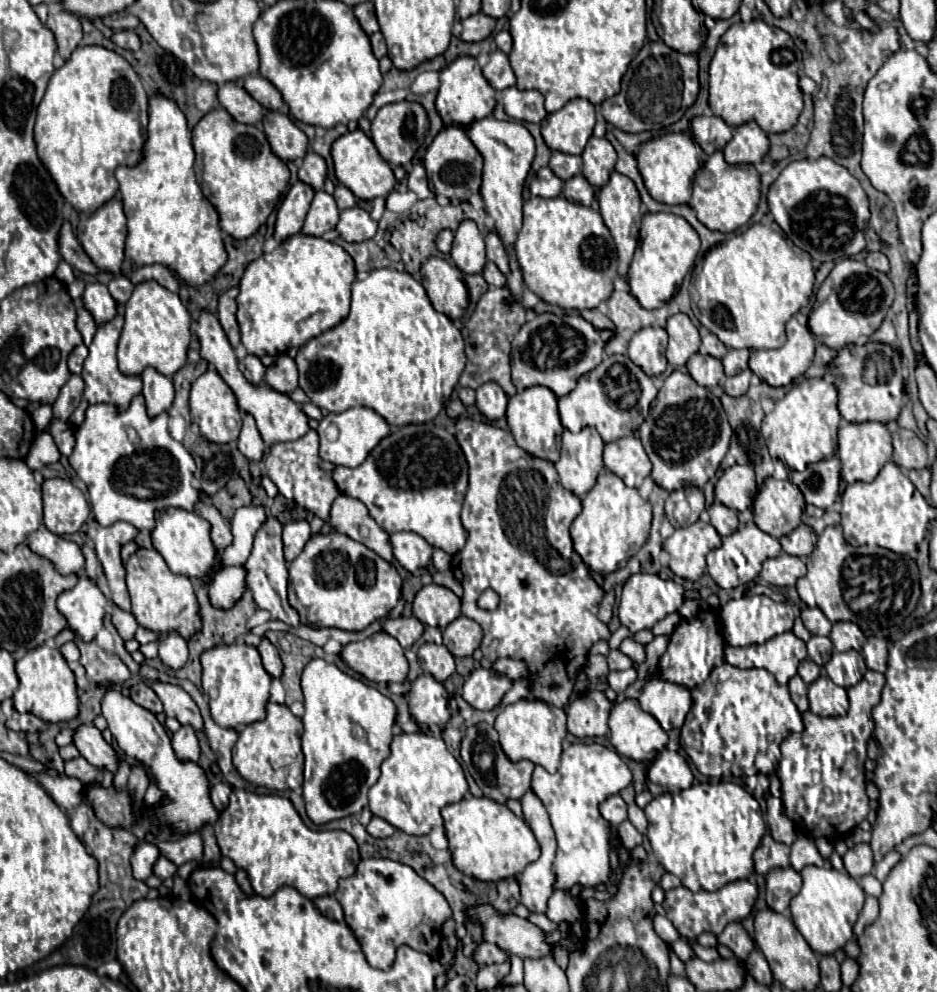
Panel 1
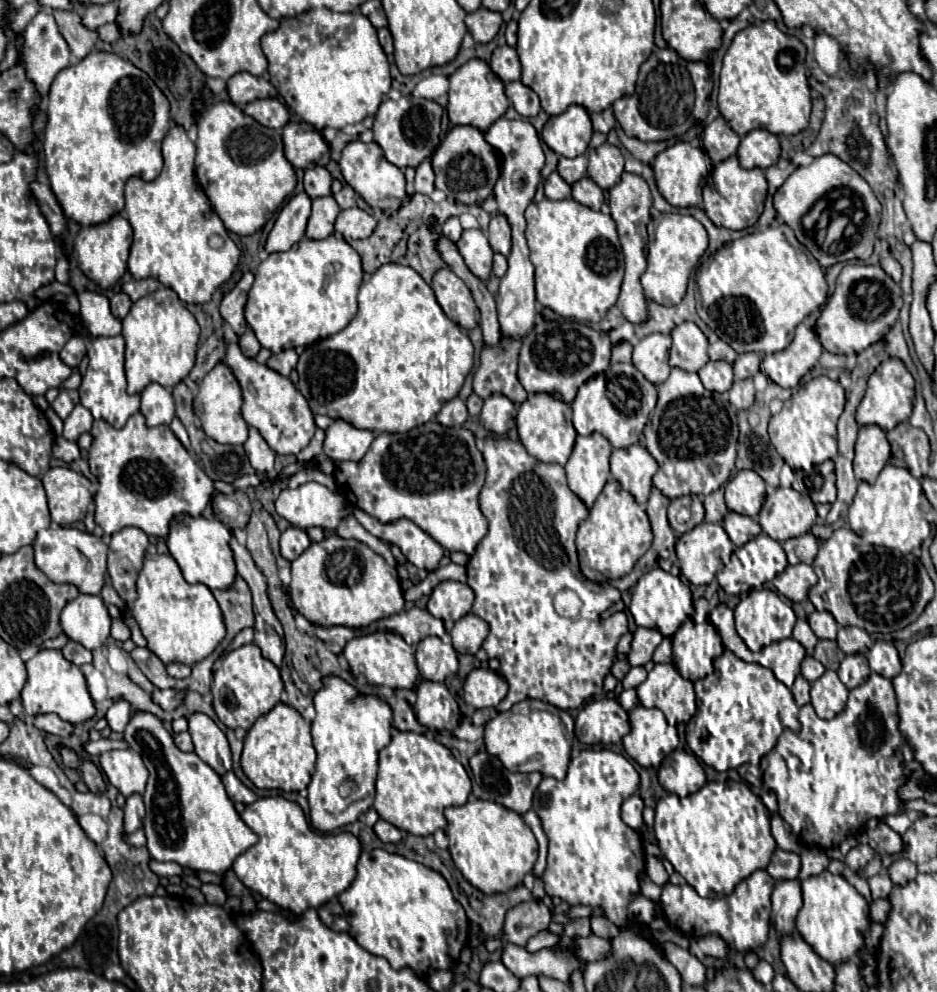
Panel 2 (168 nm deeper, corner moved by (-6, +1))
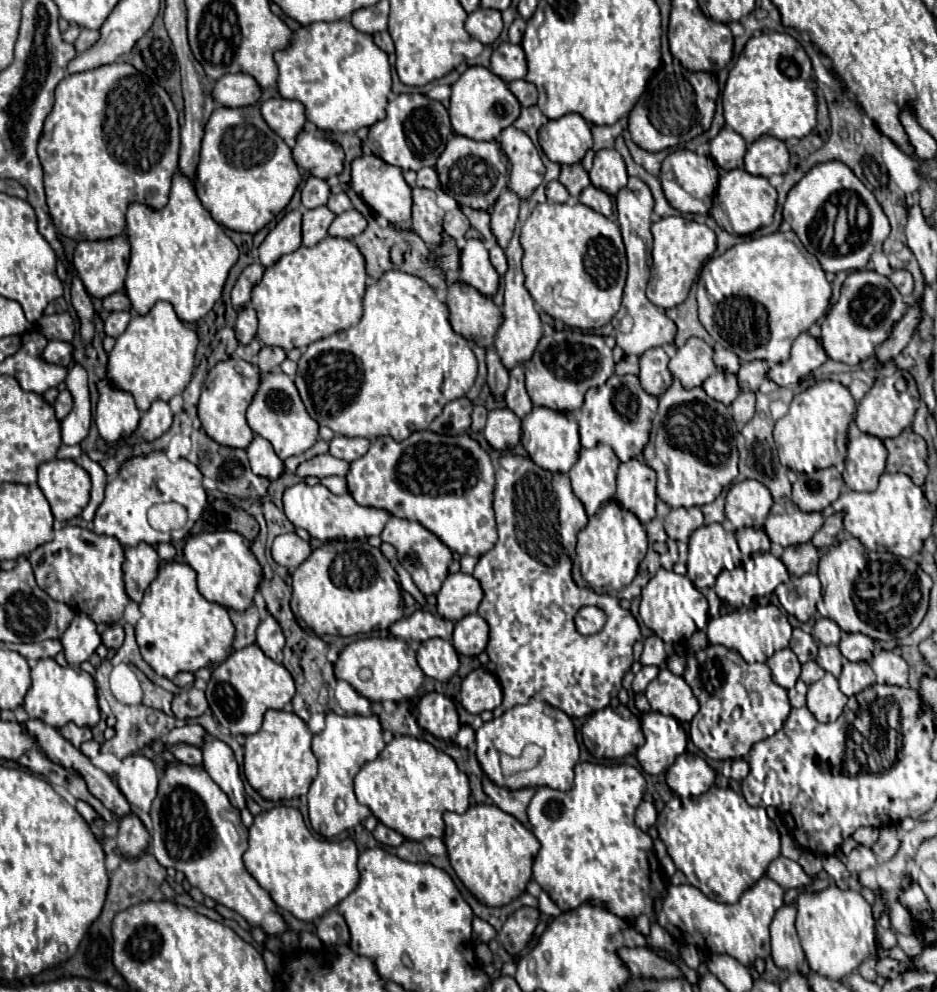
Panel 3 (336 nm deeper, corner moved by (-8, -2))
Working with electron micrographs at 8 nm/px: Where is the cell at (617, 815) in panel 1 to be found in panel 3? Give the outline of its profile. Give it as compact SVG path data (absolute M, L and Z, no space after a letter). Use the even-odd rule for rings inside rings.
M641 801L641 805L637 807L637 813L635 813L635 823L639 829L647 831L657 819L657 809L651 801Z

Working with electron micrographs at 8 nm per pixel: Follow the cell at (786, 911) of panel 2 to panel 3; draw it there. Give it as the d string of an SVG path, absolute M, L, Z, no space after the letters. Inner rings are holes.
M783 905L777 911L777 917L771 925L771 947L773 947L773 961L779 969L791 969L805 973L805 955L799 945L799 937L795 931L795 905Z

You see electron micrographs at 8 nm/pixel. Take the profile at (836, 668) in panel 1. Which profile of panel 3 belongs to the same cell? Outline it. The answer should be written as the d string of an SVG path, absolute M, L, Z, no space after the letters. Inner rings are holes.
M847 661L843 665L843 671L839 675L839 687L847 697L857 695L871 685L875 685L875 673L867 663L853 665L851 661Z

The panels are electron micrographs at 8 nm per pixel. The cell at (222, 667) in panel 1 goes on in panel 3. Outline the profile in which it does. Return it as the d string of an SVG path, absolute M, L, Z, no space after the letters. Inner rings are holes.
M249 645L233 651L211 671L205 695L221 727L229 729L231 735L251 735L259 731L267 709L283 709L293 699L295 683L281 663L265 657L257 645Z

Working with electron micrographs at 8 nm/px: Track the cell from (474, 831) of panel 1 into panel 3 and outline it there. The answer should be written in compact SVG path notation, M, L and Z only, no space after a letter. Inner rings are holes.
M473 805L461 815L445 813L443 821L445 821L443 841L447 847L449 859L451 859L451 867L455 869L455 873L463 881L463 885L477 897L477 901L481 901L483 905L489 905L489 907L501 907L525 891L525 885L531 879L533 859L539 853L539 841L513 815L501 811L497 805Z

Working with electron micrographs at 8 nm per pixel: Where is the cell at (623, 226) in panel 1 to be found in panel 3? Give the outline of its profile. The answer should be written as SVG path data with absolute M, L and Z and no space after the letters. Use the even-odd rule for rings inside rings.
M629 177L627 187L623 187L617 197L617 219L623 233L627 261L629 261L629 275L625 283L625 295L619 313L613 317L615 325L615 339L617 345L623 349L625 355L637 355L641 357L651 347L667 347L673 343L677 325L661 311L657 305L653 305L645 297L647 281L649 281L649 247L651 247L651 211L653 211L653 195L649 187L639 177Z

